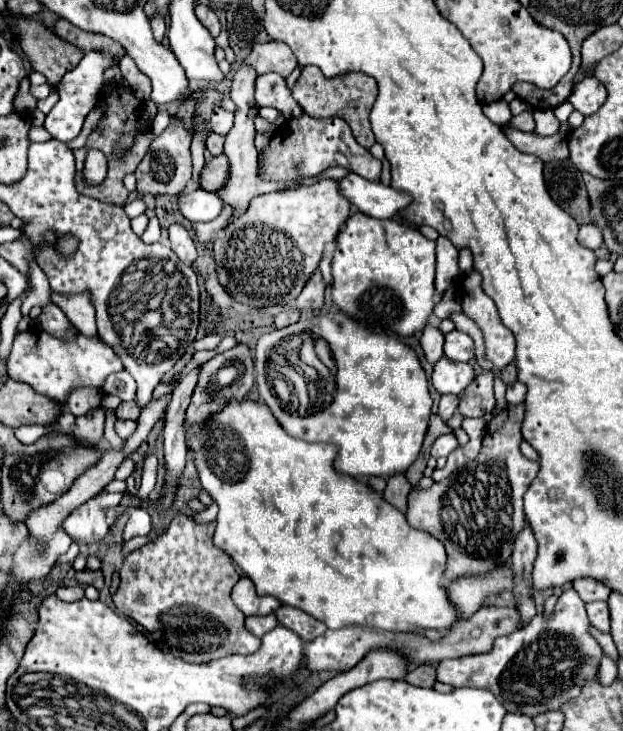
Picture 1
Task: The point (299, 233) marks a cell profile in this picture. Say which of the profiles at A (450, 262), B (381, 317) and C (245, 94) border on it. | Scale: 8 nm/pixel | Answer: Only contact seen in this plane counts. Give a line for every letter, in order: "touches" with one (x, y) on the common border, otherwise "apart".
A: apart
B: touches (342, 225)
C: touches (257, 196)

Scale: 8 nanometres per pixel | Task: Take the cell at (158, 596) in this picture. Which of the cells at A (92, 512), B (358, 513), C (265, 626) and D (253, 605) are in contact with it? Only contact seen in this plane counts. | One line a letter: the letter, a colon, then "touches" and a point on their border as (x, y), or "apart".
A: apart
B: touches (223, 550)
C: touches (248, 631)
D: touches (233, 600)

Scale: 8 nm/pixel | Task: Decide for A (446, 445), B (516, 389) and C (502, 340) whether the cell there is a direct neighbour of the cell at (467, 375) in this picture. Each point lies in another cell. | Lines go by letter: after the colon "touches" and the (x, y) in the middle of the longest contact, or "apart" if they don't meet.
A: apart
B: apart
C: apart

